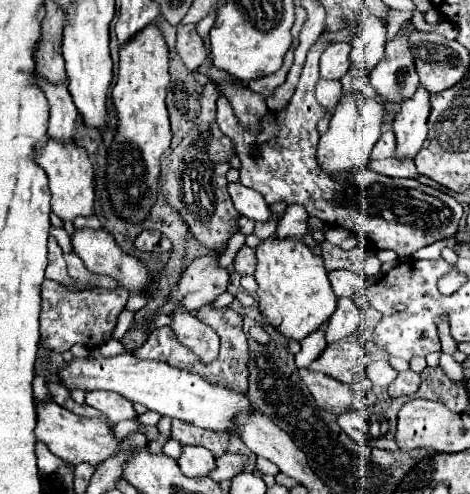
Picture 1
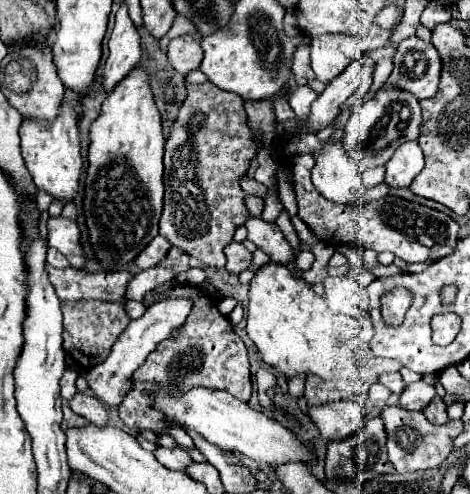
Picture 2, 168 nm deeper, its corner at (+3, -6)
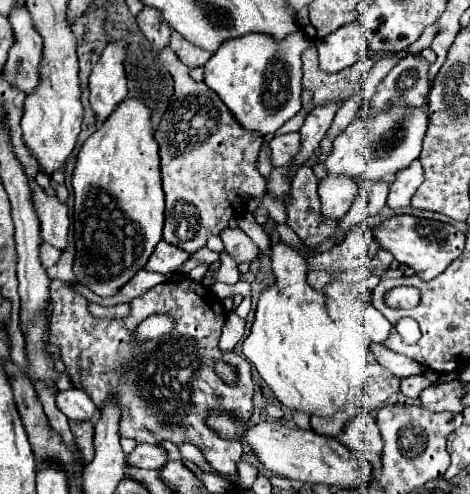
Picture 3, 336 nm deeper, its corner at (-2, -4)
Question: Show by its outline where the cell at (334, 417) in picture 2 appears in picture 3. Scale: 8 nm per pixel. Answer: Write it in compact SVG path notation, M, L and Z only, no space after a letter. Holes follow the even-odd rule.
M369 412L353 416L341 434L335 436L343 446L355 452L365 454L377 454L383 450L383 440L379 434L379 428L375 424L375 416Z

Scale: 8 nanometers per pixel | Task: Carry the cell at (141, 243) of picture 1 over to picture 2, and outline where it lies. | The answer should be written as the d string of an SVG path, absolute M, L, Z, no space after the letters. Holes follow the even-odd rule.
M156 236L156 238L140 252L140 256L136 258L134 264L138 266L138 270L146 270L146 268L158 266L158 264L164 262L164 258L166 258L166 254L168 254L170 248L172 248L172 246L170 246L170 242L168 242L164 236Z

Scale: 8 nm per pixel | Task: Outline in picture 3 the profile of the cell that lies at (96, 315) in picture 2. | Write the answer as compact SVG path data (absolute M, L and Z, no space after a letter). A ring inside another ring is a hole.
M53 280L53 316L51 316L51 344L61 352L61 360L67 366L71 382L75 388L83 388L97 408L103 406L109 392L115 392L123 408L121 436L135 438L137 442L171 440L173 444L189 442L197 446L205 460L225 478L237 478L237 464L243 454L239 440L223 440L205 424L207 410L225 410L235 418L247 420L253 412L253 380L251 364L245 356L235 352L223 352L219 348L221 328L225 324L227 312L221 300L205 290L201 282L195 280L169 280L153 286L149 292L137 296L131 302L131 314L121 320L95 318L87 310L83 296L73 292L67 282ZM169 312L175 316L177 326L169 336L159 340L137 344L133 332L147 314ZM217 360L231 364L237 374L237 382L225 384L215 374Z

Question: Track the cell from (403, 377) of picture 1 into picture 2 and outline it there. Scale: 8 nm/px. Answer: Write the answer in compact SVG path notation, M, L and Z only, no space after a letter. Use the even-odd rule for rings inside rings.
M414 382L402 392L400 406L406 410L424 410L424 406L428 406L428 402L432 402L434 396L434 386L428 386L426 382Z

